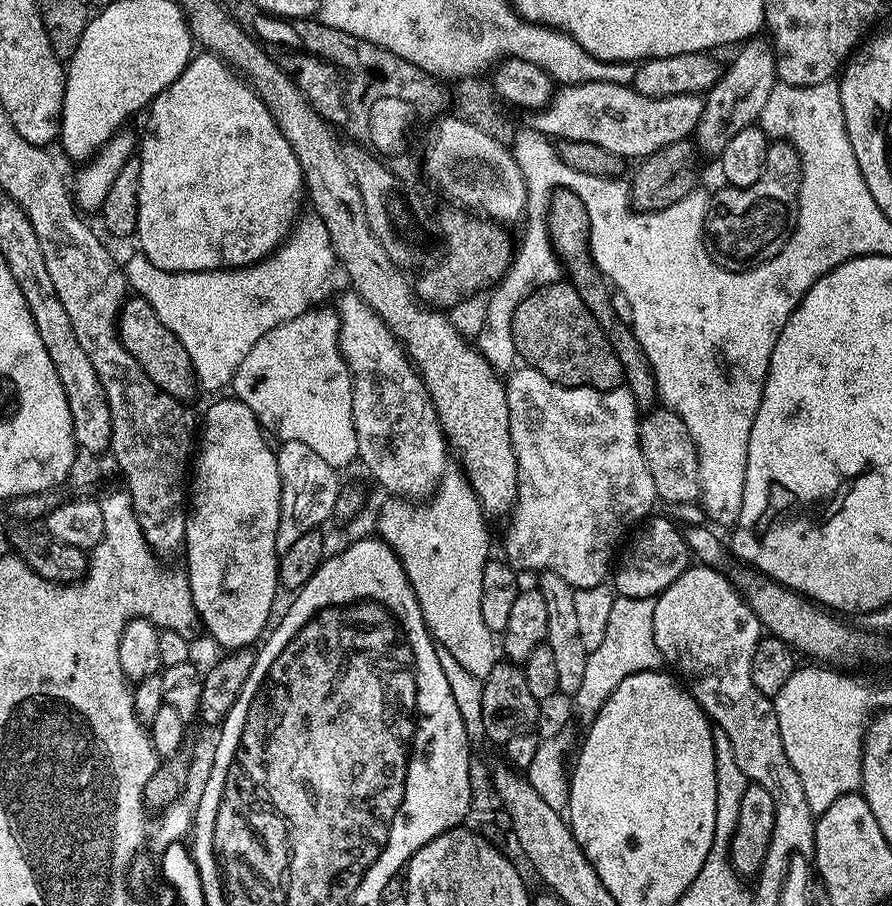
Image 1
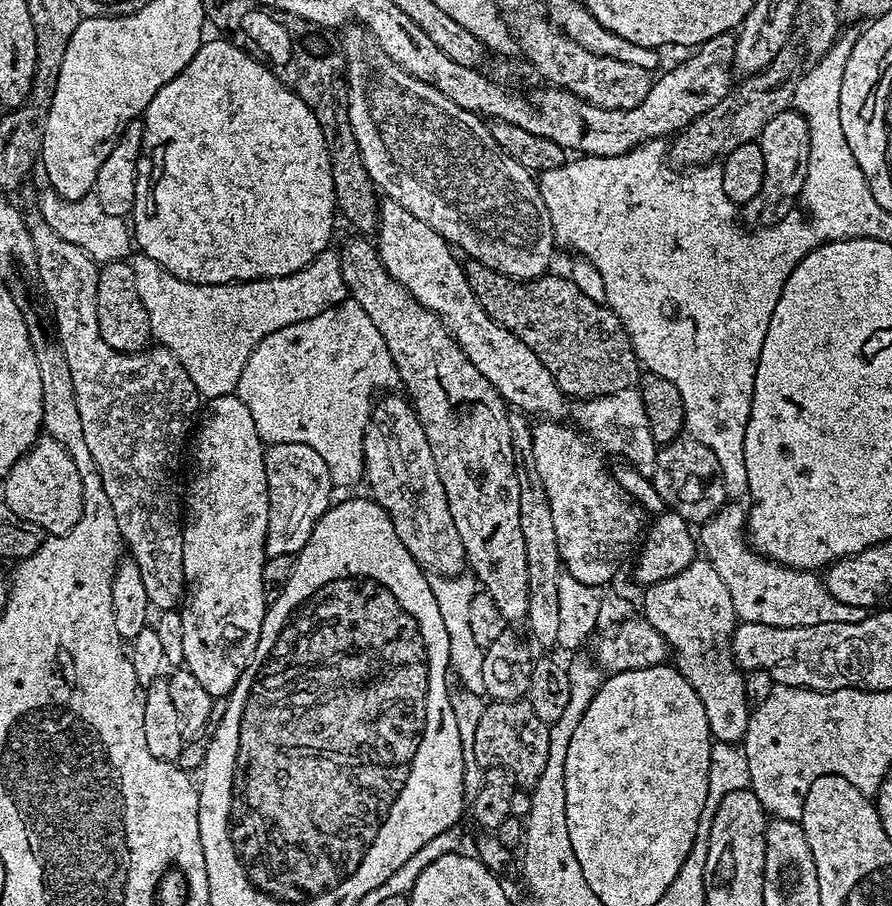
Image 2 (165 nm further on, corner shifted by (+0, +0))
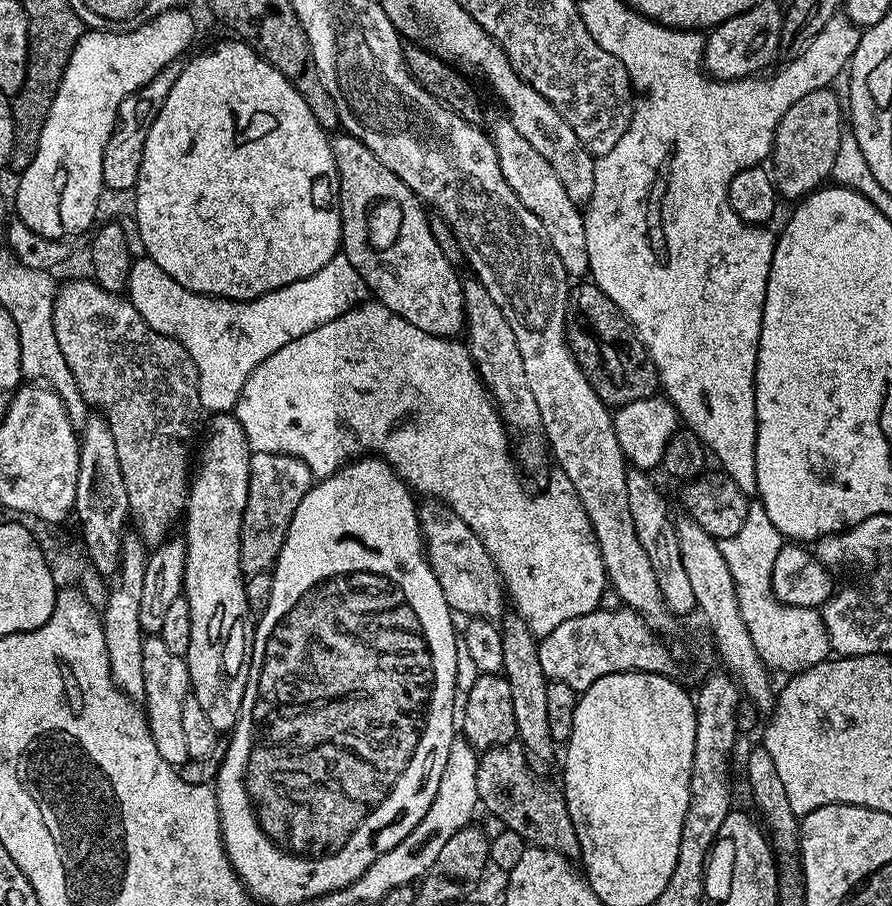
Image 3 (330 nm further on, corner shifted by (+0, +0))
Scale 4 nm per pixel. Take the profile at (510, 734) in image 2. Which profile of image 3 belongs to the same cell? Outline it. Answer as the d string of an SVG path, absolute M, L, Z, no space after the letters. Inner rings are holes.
M519 742L489 748L477 759L478 798L482 808L501 820L503 827L520 834L525 842L537 848L549 848L569 858L579 857L580 847L570 822L564 793L559 787L547 788L536 780L524 745Z

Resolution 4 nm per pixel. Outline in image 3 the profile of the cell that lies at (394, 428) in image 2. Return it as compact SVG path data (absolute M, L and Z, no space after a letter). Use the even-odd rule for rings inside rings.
M425 499L418 511L424 554L428 565L434 570L434 578L438 578L438 586L442 586L442 594L446 594L448 607L453 613L460 615L461 612L464 618L499 621L506 612L506 589L486 546L474 534L474 530L439 499Z

